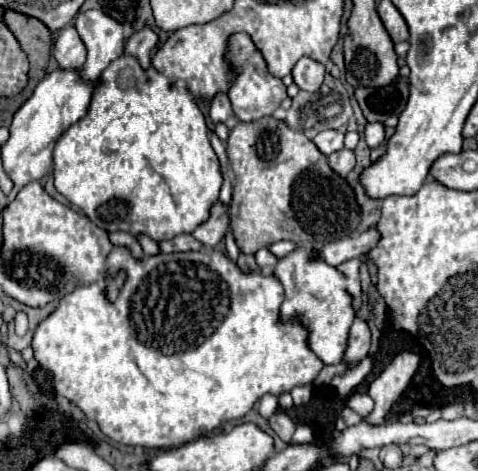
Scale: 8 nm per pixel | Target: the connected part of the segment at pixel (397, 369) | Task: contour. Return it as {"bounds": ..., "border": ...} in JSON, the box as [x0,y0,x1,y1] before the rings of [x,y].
{"bounds":[340,352,419,427],"border":[[[401,352],[393,358],[393,362],[371,382],[369,396],[375,400],[375,408],[367,416],[359,416],[349,407],[340,413],[345,418],[347,427],[367,422],[371,426],[383,426],[387,422],[389,404],[397,402],[401,392],[409,386],[415,370],[419,366],[419,356],[411,352]]]}

